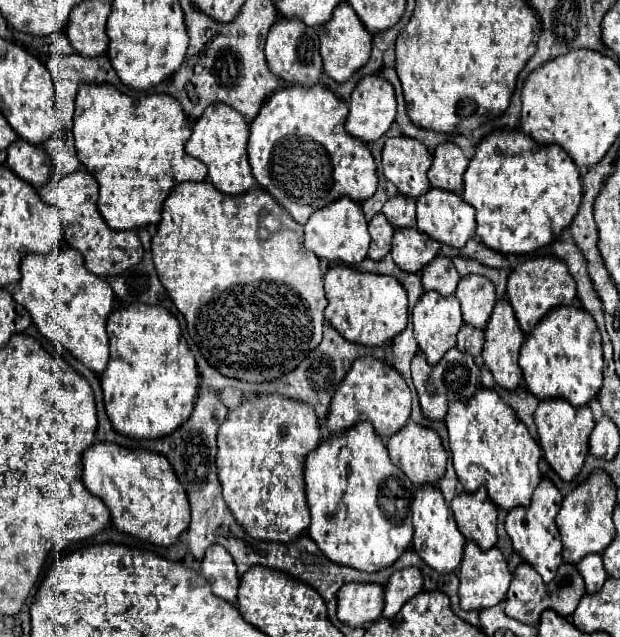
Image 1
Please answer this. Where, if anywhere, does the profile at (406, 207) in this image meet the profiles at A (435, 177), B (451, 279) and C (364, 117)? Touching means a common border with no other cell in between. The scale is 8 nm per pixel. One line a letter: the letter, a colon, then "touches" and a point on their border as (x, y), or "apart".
A: apart
B: apart
C: apart

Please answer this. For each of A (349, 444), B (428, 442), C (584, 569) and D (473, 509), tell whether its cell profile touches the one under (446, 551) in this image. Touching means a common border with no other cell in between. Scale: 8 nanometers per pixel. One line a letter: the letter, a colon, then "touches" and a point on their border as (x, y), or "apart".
A: touches (411, 518)
B: touches (427, 483)
C: apart
D: touches (456, 524)

